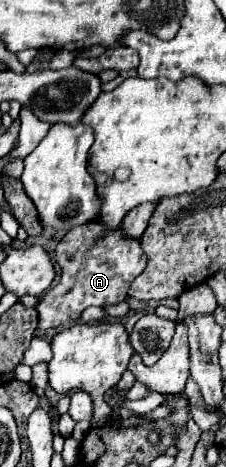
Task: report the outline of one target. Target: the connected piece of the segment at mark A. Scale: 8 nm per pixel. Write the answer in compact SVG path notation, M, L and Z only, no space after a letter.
M97 220L69 230L59 242L55 258L61 266L61 280L37 304L41 330L77 322L89 306L113 306L123 302L127 298L129 284L143 272L147 262L139 240L123 240L121 230L105 232Z

